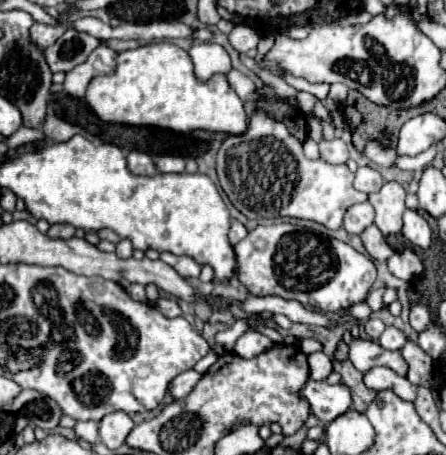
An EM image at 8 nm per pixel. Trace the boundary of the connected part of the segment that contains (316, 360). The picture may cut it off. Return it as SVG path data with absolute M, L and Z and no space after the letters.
M324 352L308 354L308 368L312 380L326 380L332 374L332 360Z

